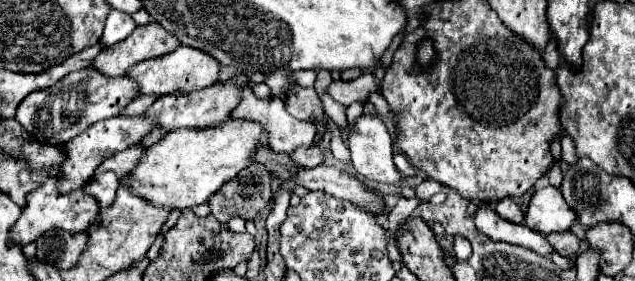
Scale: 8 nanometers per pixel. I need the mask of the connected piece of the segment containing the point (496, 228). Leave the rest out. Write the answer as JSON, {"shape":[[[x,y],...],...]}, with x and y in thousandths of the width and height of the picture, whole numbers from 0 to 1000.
{"shape":[[[770,730],[757,737],[748,758],[748,801],[776,858],[795,858],[805,872],[820,872],[827,886],[836,886],[836,893],[855,907],[855,915],[868,915],[874,900],[868,865],[858,851],[858,836],[786,772]]]}

